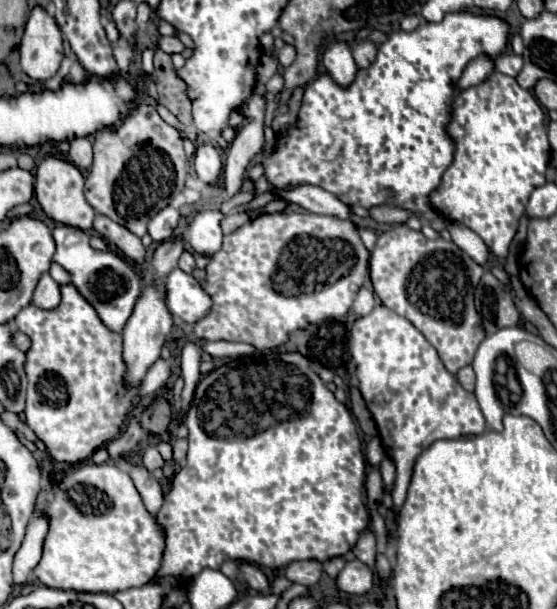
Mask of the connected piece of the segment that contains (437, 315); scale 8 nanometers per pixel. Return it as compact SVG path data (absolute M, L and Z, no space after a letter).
M408 226L382 232L370 254L370 280L376 296L426 336L452 374L472 362L478 344L486 336L474 308L474 290L482 274L484 268L452 240L428 240Z

